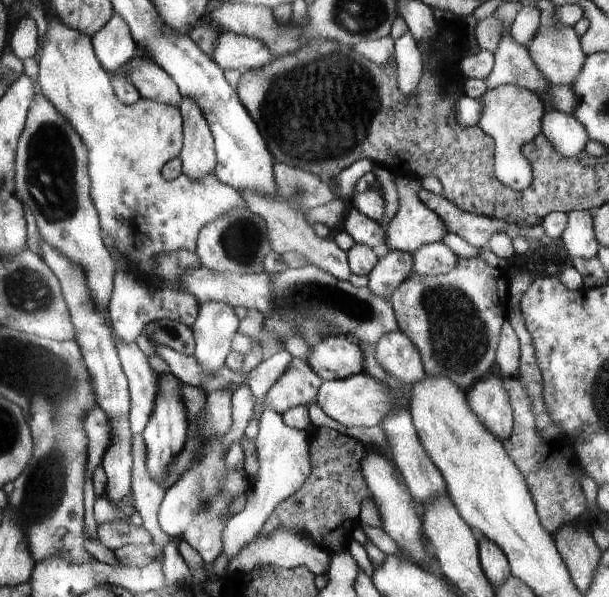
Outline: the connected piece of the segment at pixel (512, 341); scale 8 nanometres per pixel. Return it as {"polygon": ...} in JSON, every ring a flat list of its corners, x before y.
{"polygon":[[510,322,503,325,502,340,498,342,497,371,503,377,519,376,520,342]]}

